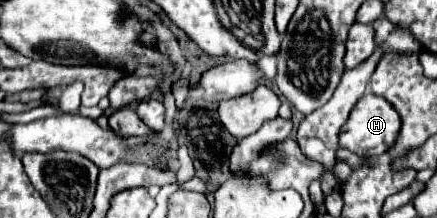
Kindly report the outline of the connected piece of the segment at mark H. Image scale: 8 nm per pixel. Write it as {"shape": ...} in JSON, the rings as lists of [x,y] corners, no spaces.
{"shape":[[[365,93],[353,107],[347,123],[343,125],[339,133],[339,145],[353,151],[359,157],[377,157],[377,155],[383,155],[395,143],[399,129],[401,129],[401,117],[395,111],[395,107],[389,105],[379,95]]]}

